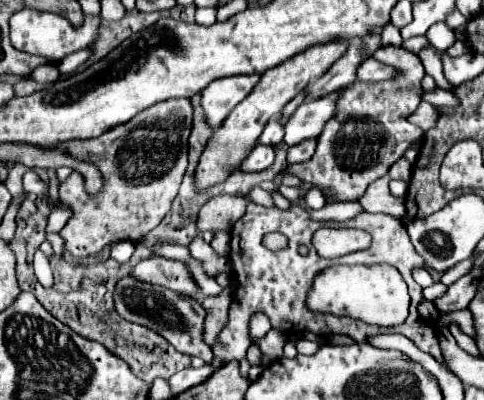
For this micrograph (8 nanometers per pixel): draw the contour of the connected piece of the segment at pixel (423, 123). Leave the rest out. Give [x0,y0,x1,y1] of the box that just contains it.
[410,102,440,132]

